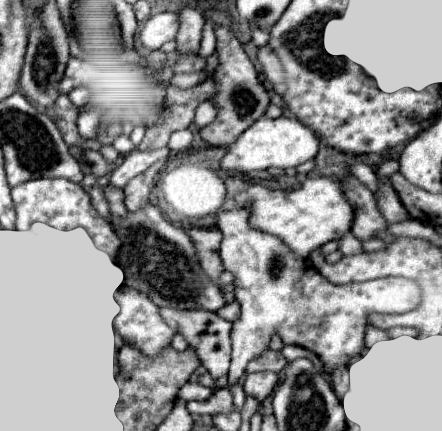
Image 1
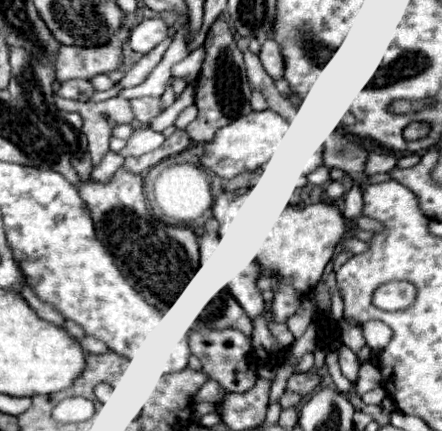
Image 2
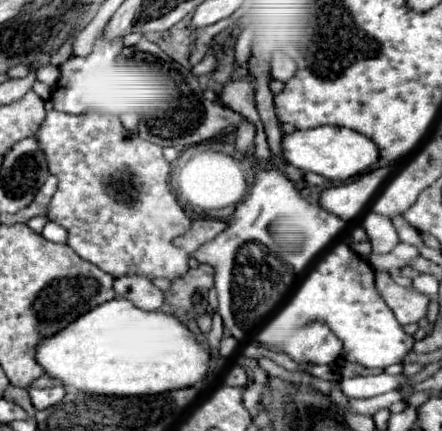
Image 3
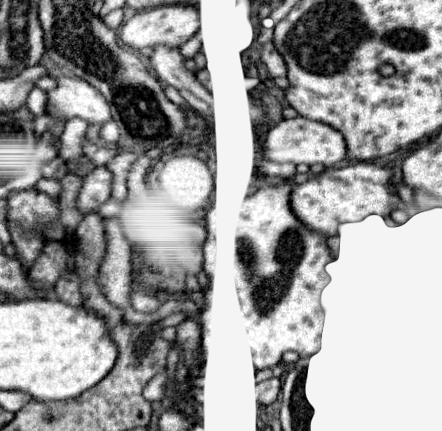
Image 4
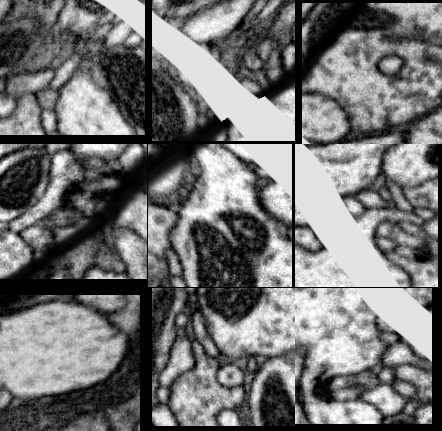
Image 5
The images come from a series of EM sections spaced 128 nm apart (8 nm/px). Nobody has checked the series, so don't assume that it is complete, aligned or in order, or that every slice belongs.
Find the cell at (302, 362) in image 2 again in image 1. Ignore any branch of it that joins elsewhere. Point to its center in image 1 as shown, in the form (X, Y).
(271, 362)

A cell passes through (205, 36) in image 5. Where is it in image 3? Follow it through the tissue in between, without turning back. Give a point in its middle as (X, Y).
(218, 7)

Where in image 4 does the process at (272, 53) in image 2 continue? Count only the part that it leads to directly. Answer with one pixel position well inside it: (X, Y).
(276, 67)

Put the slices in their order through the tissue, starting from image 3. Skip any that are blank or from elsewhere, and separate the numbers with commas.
3, 5, 4, 1, 2

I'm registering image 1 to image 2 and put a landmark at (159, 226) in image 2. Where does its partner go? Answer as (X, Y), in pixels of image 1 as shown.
(167, 231)

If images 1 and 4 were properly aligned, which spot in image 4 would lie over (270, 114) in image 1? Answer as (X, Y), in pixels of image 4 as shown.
(289, 113)

